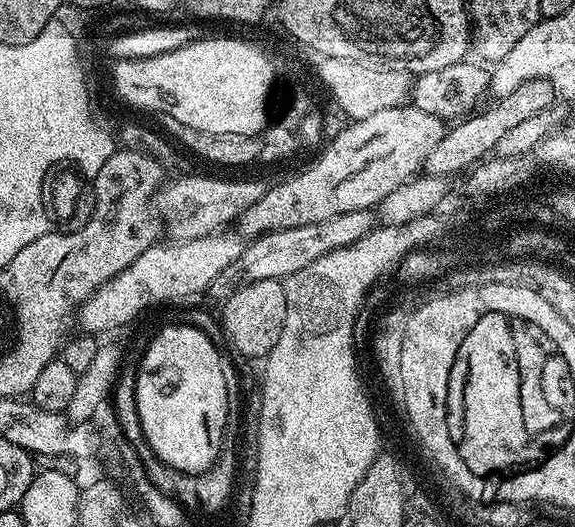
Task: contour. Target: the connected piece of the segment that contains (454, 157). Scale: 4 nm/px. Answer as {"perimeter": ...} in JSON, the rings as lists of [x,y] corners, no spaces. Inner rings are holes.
{"perimeter":[[[549,78],[524,80],[524,84],[520,84],[520,88],[516,88],[516,92],[491,101],[492,104],[487,110],[482,110],[479,114],[471,113],[469,116],[455,121],[447,129],[440,144],[434,145],[432,152],[428,152],[424,167],[425,173],[430,176],[444,177],[455,176],[454,174],[458,173],[461,175],[470,170],[494,150],[499,139],[507,131],[511,131],[516,124],[531,119],[532,116],[536,116],[537,113],[553,105],[556,101],[554,84]]]}

